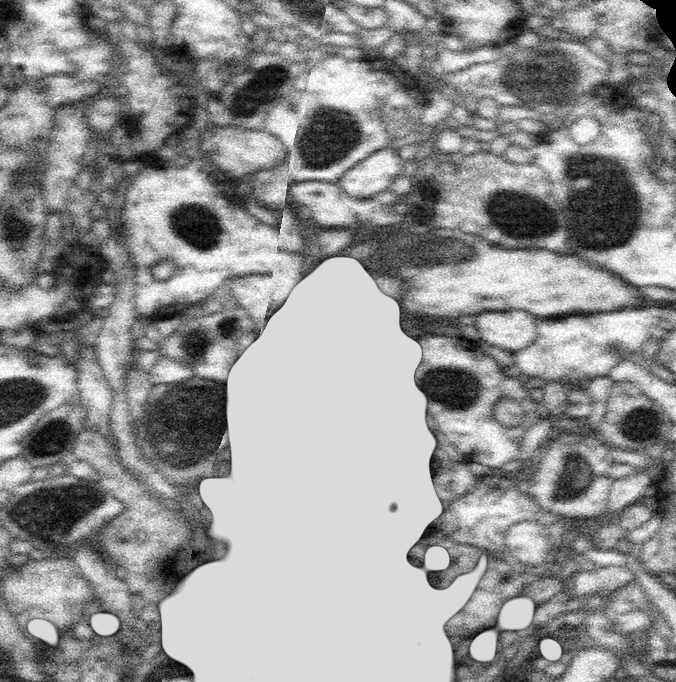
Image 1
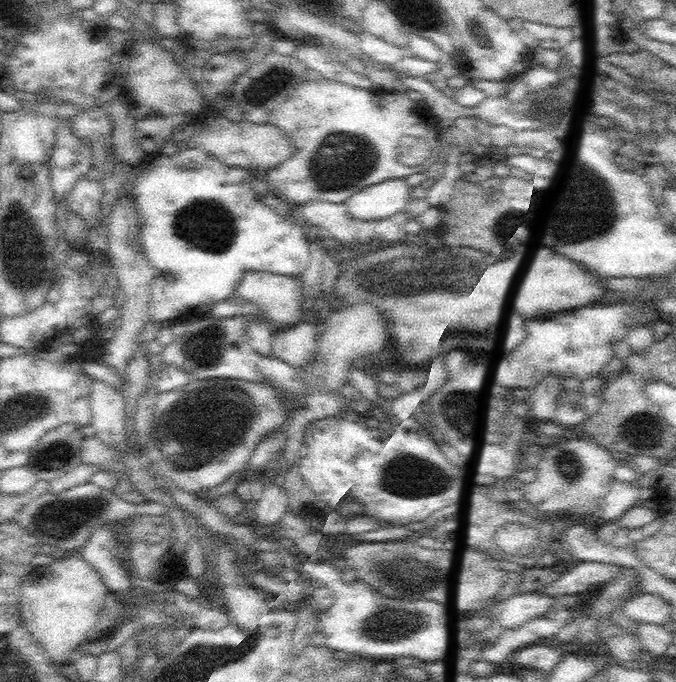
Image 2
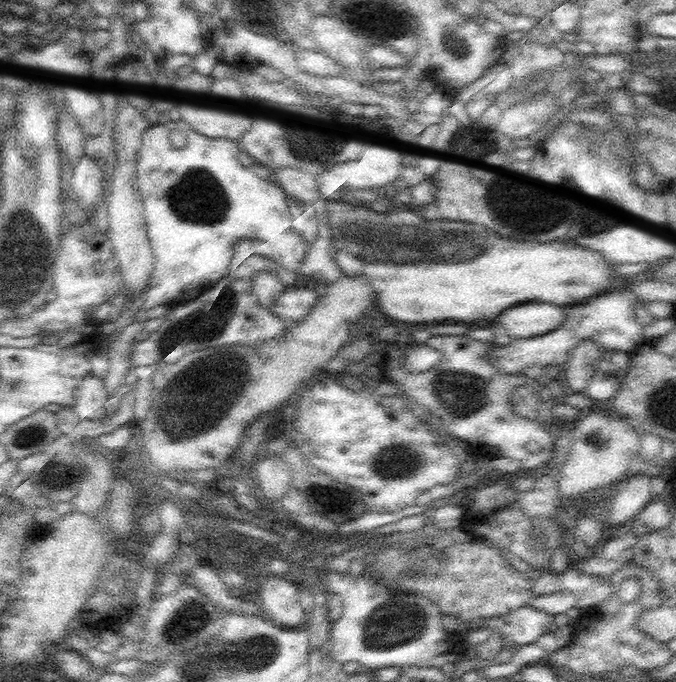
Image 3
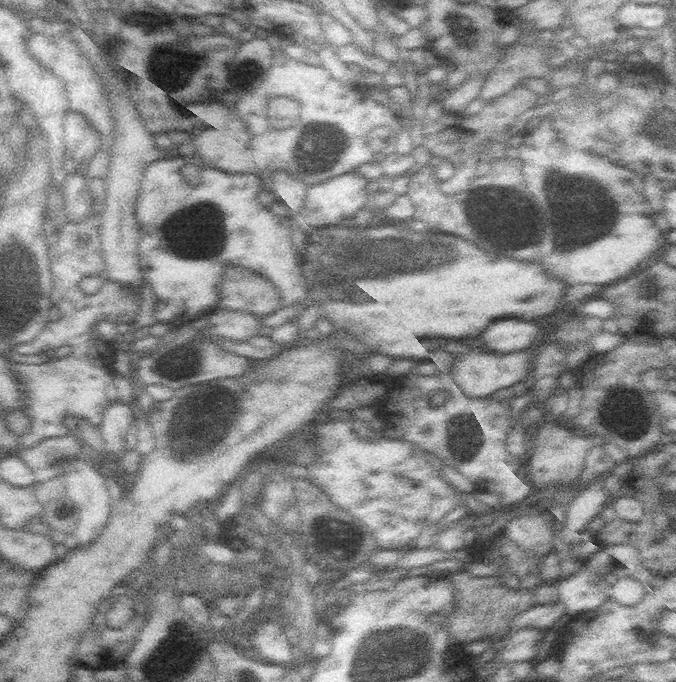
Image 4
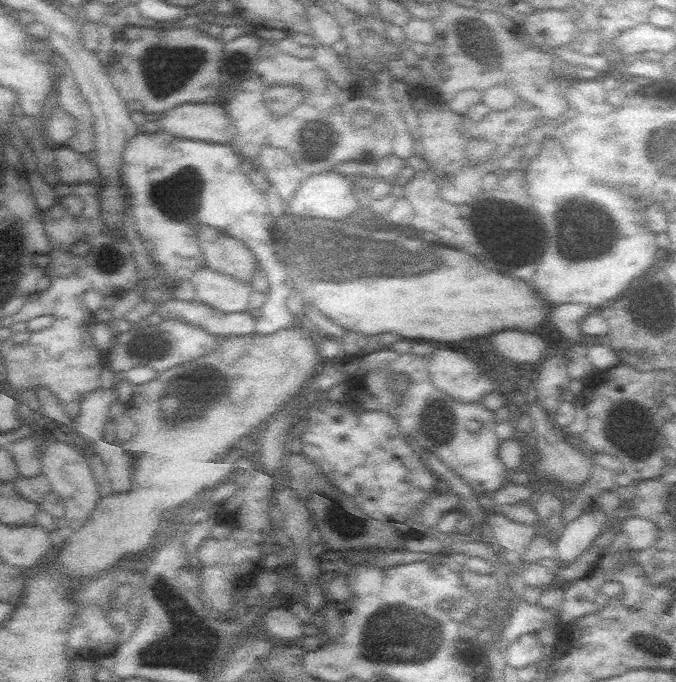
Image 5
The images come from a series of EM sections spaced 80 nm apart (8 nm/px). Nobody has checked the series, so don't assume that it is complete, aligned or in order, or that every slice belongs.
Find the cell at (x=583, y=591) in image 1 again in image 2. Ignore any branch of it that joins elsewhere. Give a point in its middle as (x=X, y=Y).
(x=584, y=574)

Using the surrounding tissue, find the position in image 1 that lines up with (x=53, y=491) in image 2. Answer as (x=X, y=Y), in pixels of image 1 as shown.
(x=40, y=484)

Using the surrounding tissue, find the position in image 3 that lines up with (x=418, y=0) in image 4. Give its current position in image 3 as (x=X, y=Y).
(x=417, y=27)

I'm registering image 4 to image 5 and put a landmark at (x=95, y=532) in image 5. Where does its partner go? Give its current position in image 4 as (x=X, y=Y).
(x=99, y=543)

